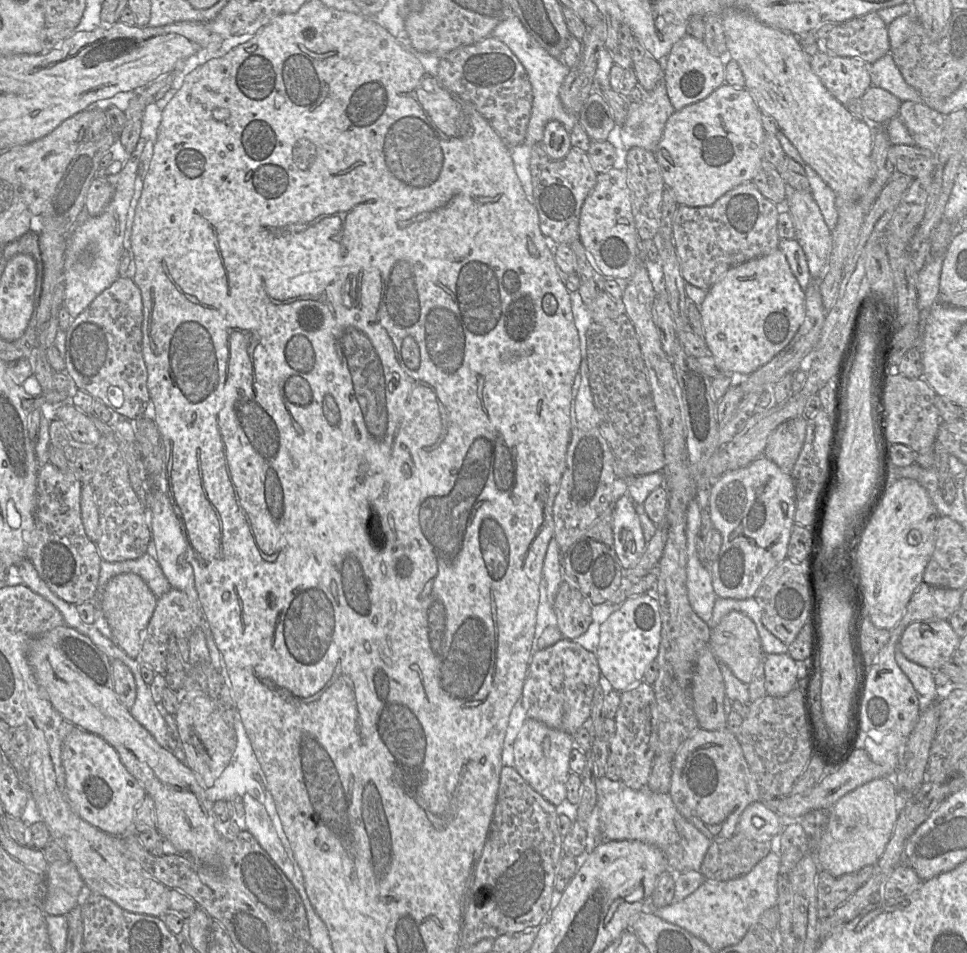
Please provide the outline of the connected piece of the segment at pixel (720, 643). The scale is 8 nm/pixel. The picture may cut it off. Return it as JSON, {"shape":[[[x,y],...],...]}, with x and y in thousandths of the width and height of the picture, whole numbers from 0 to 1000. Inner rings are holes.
{"shape":[[[763,641],[753,643],[735,660],[733,680],[771,719],[791,688],[780,653]]]}

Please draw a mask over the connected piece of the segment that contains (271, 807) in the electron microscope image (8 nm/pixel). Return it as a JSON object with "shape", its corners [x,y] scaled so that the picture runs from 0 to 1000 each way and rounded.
{"shape":[[[243,754],[242,763],[244,769],[244,785],[241,790],[240,796],[238,797],[237,803],[222,820],[221,824],[219,826],[212,827],[212,832],[214,836],[220,842],[220,844],[225,839],[241,839],[242,836],[245,834],[251,836],[253,833],[259,833],[259,835],[271,843],[275,848],[285,870],[286,876],[291,881],[293,891],[297,896],[297,890],[299,888],[298,881],[293,870],[291,870],[292,867],[290,867],[290,859],[286,854],[283,839],[281,835],[278,832],[274,832],[271,827],[272,818],[274,818],[274,813],[265,795],[249,754]]]}

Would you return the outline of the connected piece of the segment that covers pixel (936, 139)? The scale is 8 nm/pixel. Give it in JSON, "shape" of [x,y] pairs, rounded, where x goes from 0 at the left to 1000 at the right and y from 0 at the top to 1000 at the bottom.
{"shape":[[[935,106],[930,122],[945,146],[945,152],[968,162],[974,146],[977,121],[954,107]]]}

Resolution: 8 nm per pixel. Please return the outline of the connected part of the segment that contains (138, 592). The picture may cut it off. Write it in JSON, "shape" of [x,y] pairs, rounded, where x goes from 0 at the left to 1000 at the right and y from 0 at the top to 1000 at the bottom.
{"shape":[[[138,601],[118,604],[101,624],[100,636],[116,662],[116,671],[135,690],[142,692],[144,688],[148,667],[162,630],[149,609]]]}

